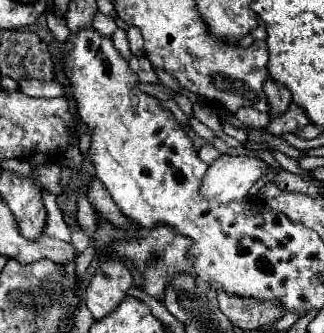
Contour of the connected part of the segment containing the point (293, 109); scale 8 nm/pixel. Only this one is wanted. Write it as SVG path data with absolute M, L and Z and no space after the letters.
M290 105L290 109L282 115L282 117L276 117L274 121L268 123L266 131L272 133L272 135L286 135L286 133L298 133L300 129L304 129L308 125L308 117L306 113L298 107L298 105Z

